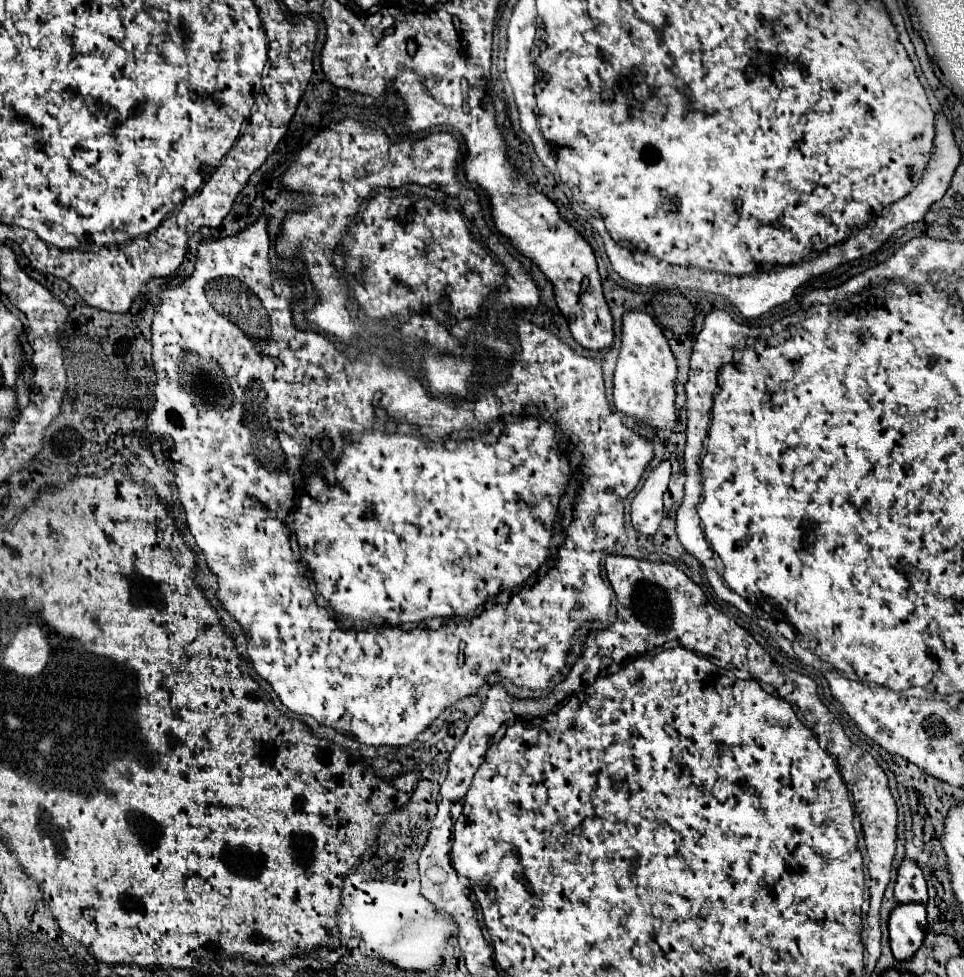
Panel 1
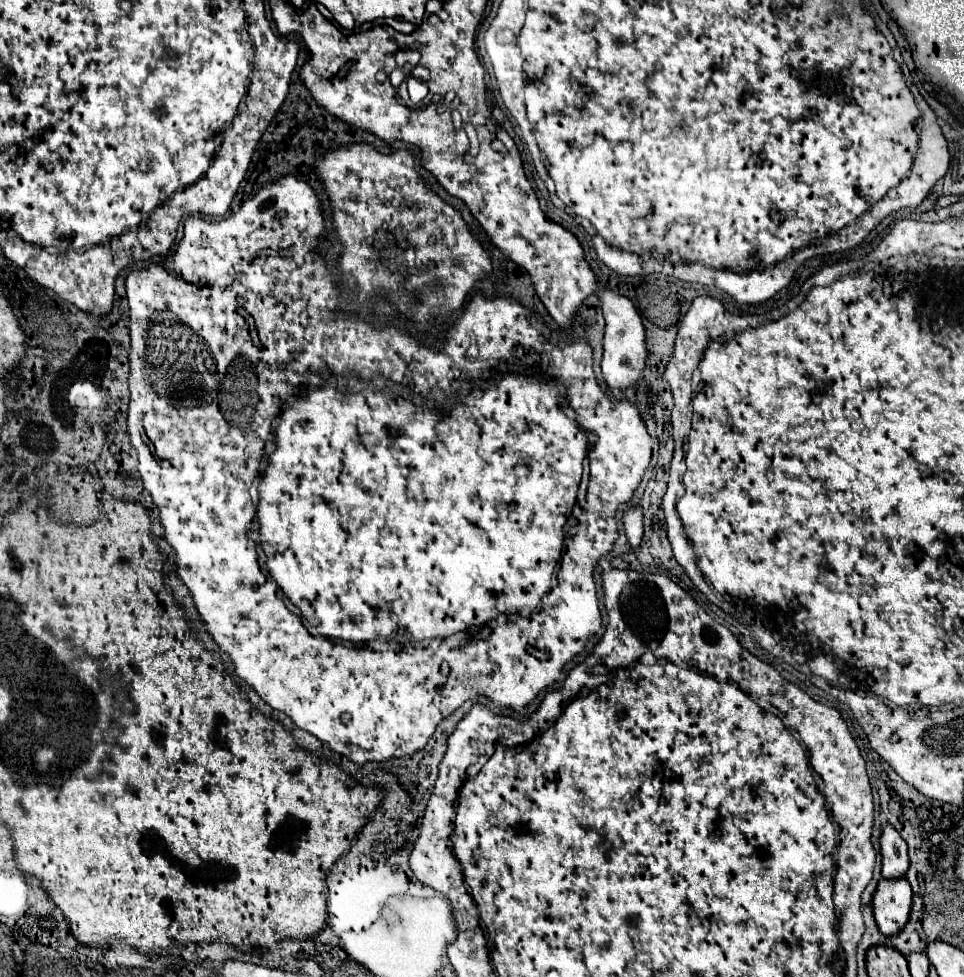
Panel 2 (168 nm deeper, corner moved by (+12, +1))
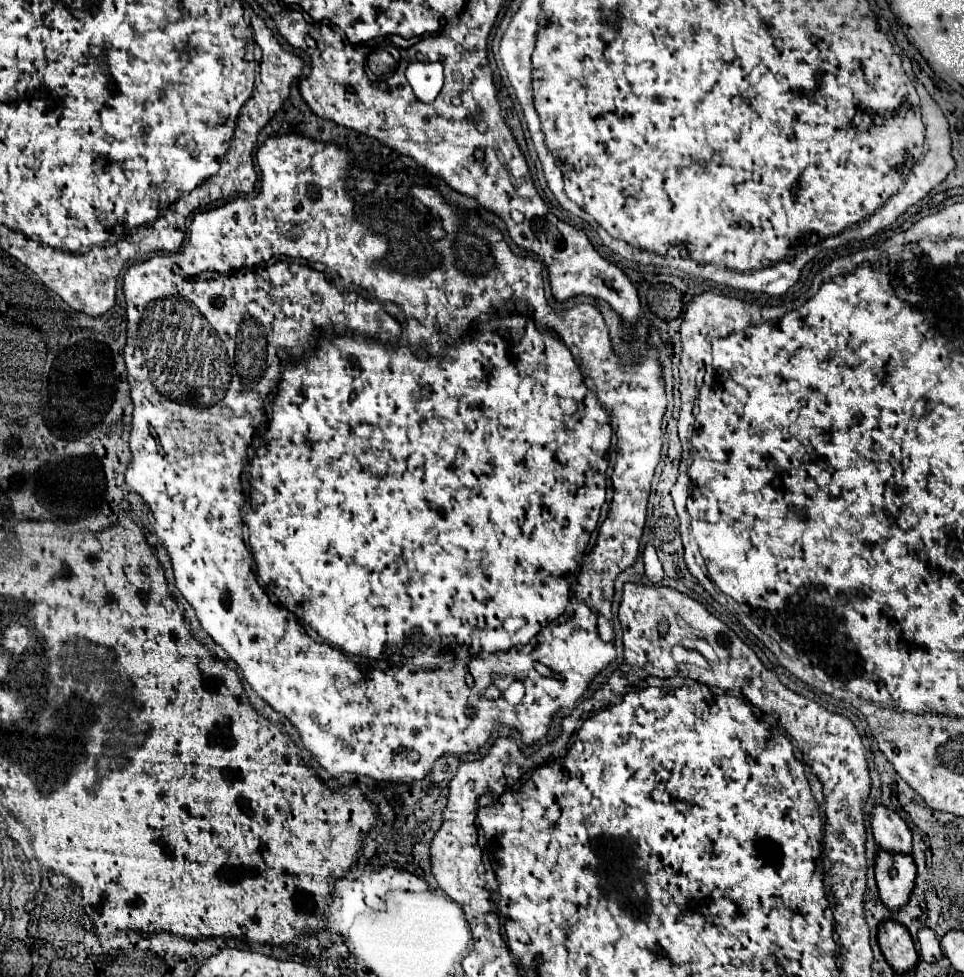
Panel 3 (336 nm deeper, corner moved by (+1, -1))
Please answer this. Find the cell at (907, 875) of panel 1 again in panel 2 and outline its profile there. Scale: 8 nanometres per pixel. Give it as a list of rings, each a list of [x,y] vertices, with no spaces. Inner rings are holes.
[[[888,825],[882,829],[880,837],[882,853],[882,877],[884,879],[902,879],[908,871],[908,847],[900,833]]]

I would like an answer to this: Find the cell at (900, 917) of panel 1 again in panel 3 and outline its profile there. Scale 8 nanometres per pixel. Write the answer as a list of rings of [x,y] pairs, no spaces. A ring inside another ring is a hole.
[[[879,849],[875,855],[875,879],[881,901],[893,911],[899,909],[907,903],[911,885],[915,885],[913,857]]]

